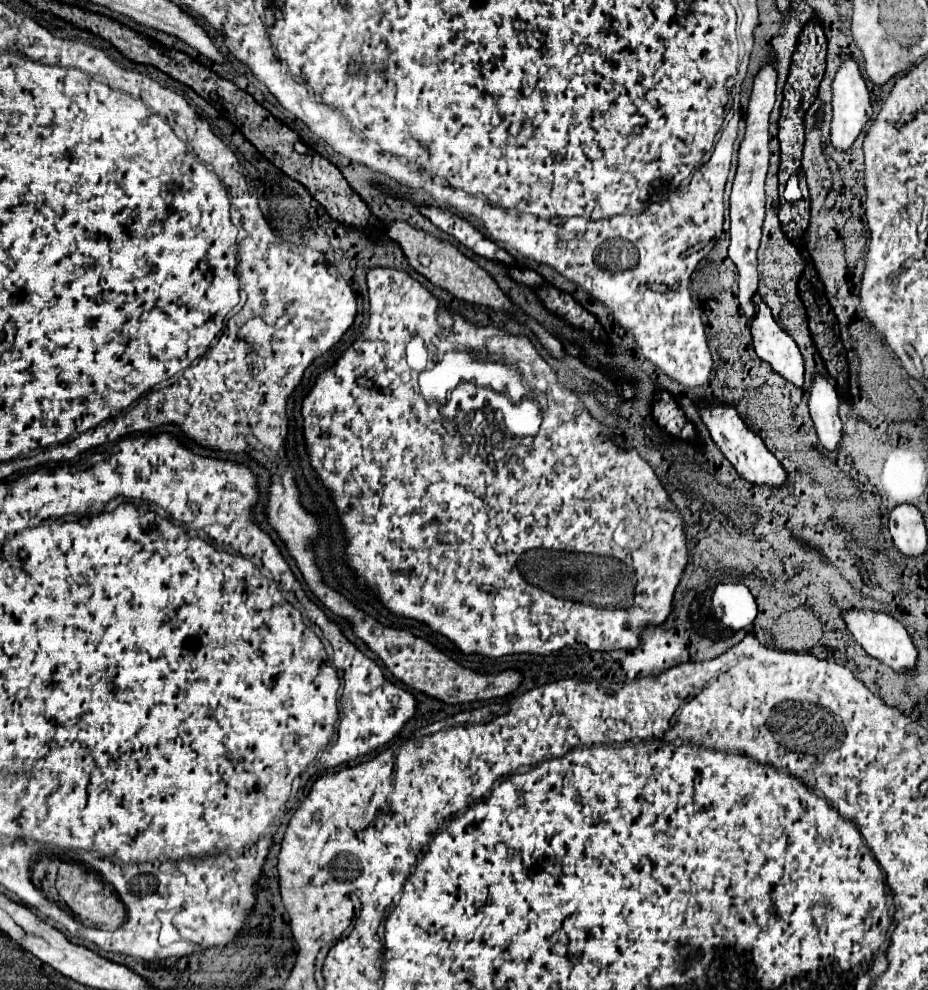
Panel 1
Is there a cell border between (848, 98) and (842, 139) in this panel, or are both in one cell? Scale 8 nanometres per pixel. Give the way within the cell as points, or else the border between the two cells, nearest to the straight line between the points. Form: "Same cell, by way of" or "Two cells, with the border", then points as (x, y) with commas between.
Same cell, by way of (851, 119)

